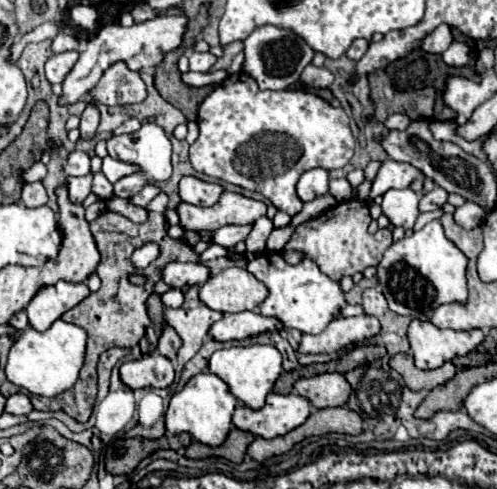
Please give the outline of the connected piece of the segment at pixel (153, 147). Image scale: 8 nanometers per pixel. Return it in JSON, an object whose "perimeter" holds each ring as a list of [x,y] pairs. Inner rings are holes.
{"perimeter":[[[147,123],[147,125],[141,125],[139,131],[135,133],[129,133],[129,135],[113,135],[109,141],[107,141],[107,151],[109,151],[109,157],[113,159],[119,159],[119,161],[125,161],[125,163],[133,163],[133,165],[139,165],[139,173],[133,173],[129,177],[123,177],[115,183],[115,195],[117,197],[131,197],[135,195],[139,189],[143,189],[145,185],[153,185],[153,183],[159,183],[159,181],[167,181],[171,177],[171,141],[165,133],[165,129],[161,125],[155,125],[155,123]]]}

